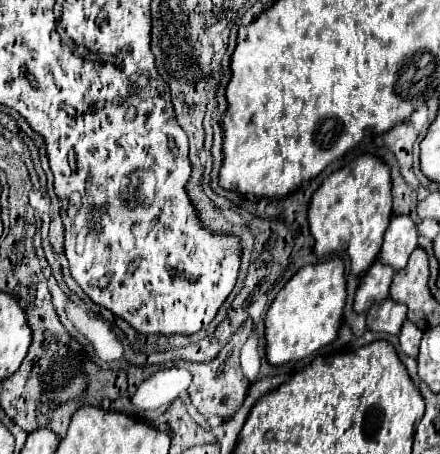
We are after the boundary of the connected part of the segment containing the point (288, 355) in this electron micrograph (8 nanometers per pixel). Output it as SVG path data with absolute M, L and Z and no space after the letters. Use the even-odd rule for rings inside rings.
M340 257L316 265L304 265L280 289L266 313L266 359L272 365L300 361L320 347L332 343L338 335L346 305L344 263Z

